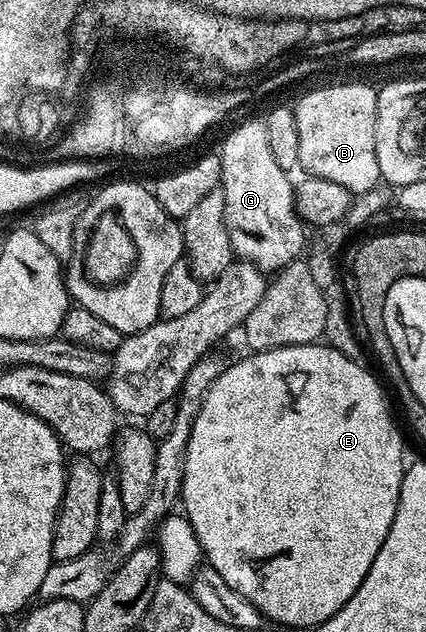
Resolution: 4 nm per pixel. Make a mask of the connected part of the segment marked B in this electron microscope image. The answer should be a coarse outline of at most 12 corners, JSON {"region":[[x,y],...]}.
{"region":[[328,84],[294,104],[309,177],[381,183],[376,94]]}

